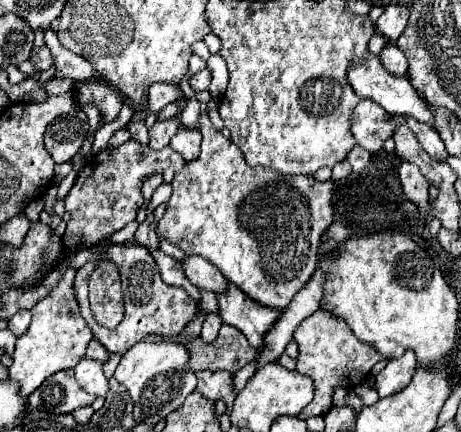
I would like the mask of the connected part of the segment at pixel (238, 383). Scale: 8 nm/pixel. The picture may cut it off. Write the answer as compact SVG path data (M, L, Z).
M249 362L241 372L237 372L237 376L233 378L233 392L235 394L239 394L243 388L245 388L245 384L249 382L249 378L255 374L255 362Z

